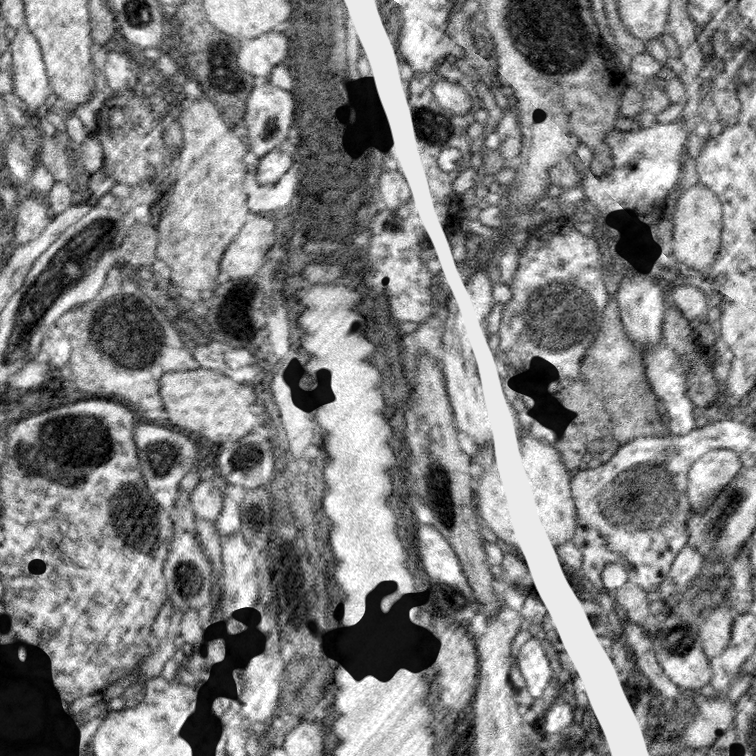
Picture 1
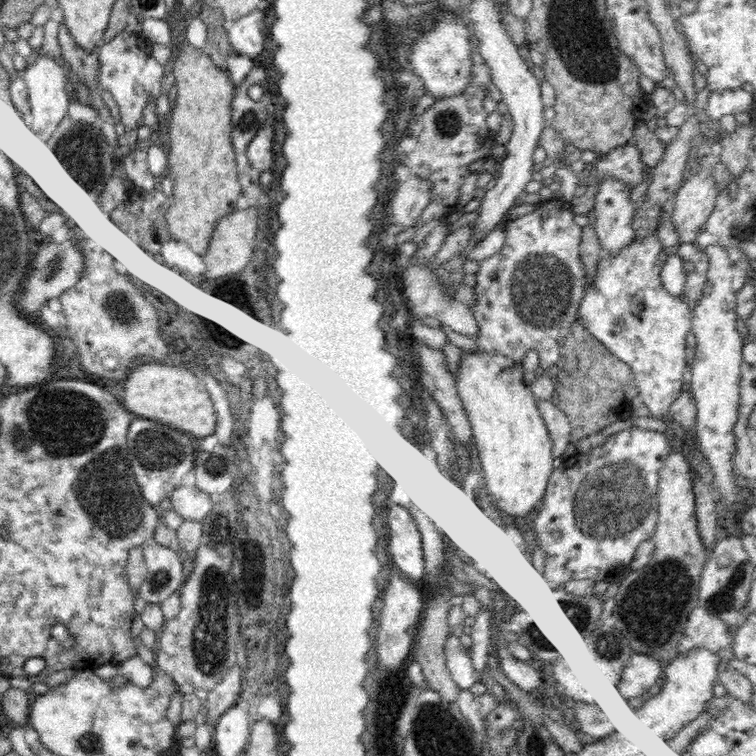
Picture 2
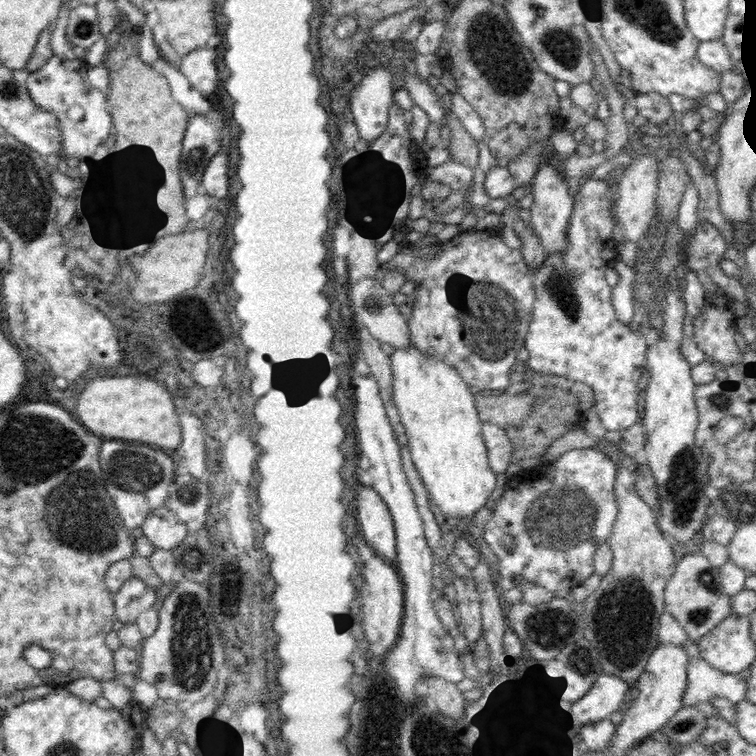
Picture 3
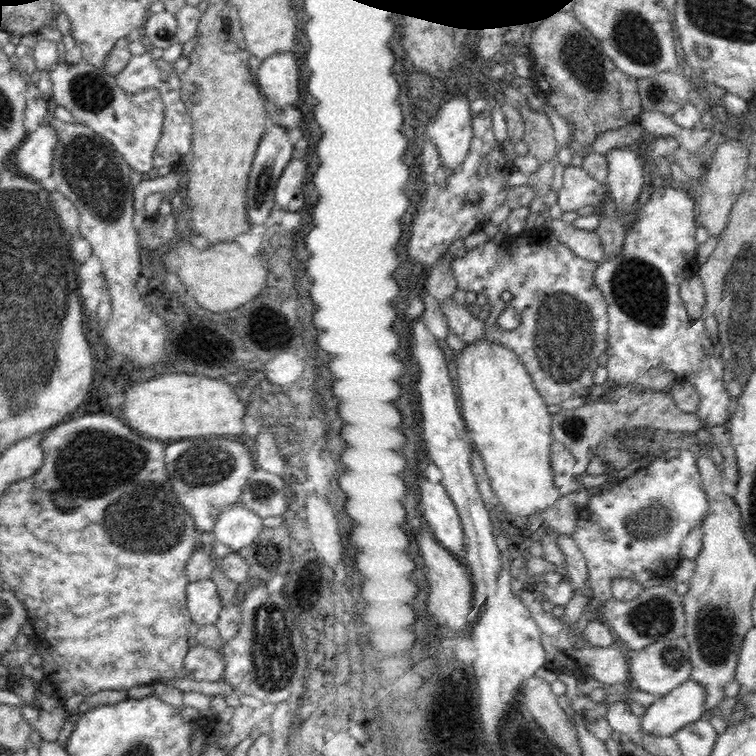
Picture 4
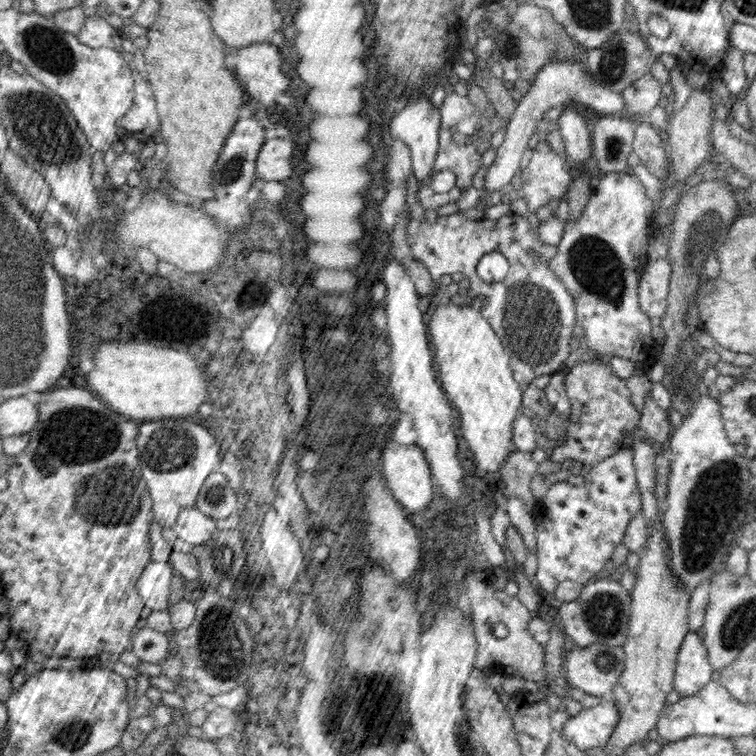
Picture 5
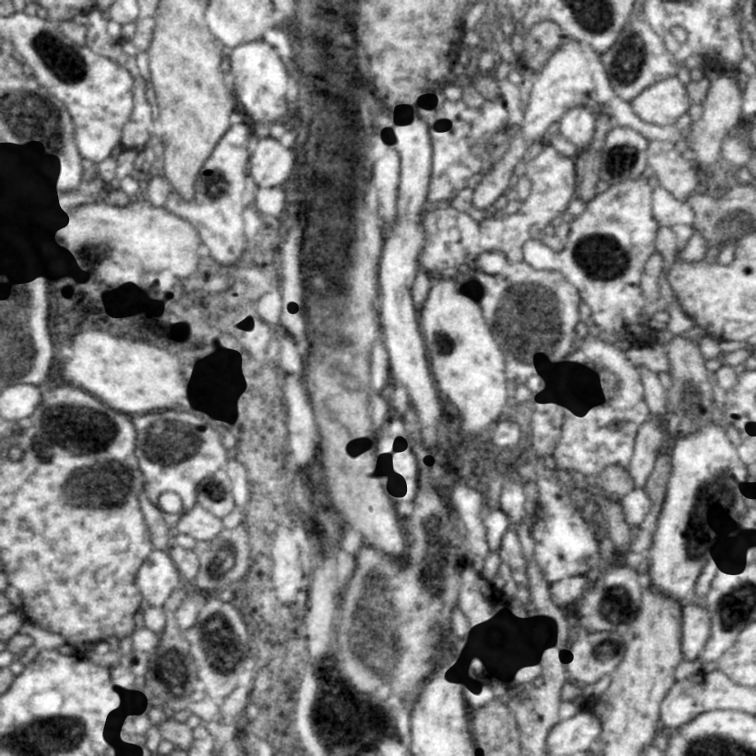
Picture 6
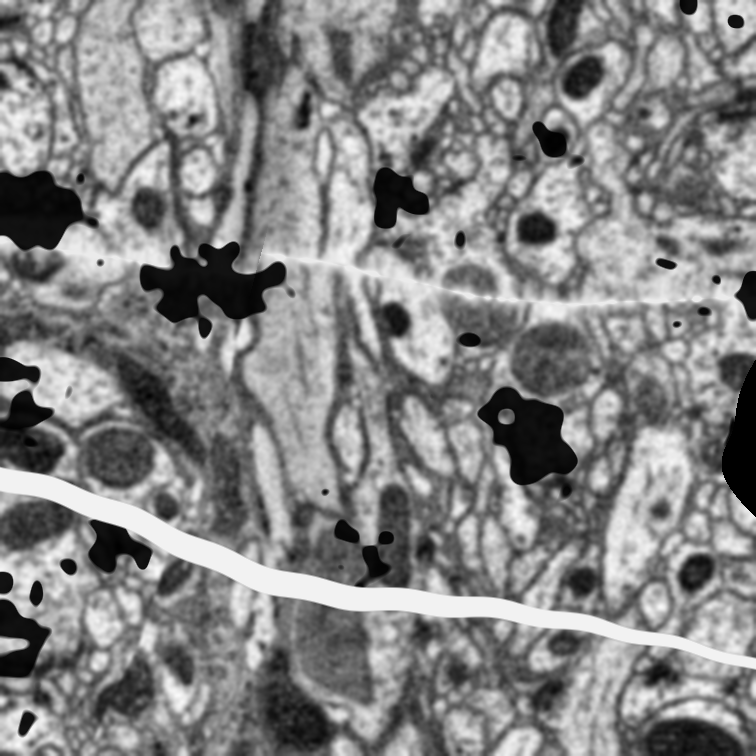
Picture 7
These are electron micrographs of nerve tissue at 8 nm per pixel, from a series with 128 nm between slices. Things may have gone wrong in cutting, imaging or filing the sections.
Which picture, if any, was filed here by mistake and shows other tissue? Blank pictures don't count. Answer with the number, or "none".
none

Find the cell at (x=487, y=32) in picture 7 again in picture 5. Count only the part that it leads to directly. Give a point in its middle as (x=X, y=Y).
(x=558, y=83)

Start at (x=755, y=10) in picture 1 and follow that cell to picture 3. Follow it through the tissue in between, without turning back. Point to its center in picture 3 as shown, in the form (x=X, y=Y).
(x=706, y=5)

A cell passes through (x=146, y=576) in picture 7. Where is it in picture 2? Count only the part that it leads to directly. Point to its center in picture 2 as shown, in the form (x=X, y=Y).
(x=193, y=504)

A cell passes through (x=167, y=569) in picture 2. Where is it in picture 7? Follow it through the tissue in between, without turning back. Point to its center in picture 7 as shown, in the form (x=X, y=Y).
(x=104, y=620)

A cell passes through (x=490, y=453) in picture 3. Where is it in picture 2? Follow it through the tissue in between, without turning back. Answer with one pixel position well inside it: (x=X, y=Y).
(x=559, y=426)

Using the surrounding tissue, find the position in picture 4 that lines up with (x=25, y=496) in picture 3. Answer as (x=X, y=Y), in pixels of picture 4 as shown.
(x=84, y=513)

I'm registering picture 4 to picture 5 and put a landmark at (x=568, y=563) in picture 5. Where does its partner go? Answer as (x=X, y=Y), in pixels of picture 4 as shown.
(x=624, y=567)

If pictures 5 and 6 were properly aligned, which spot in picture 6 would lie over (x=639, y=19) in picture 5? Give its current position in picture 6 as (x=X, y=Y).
(x=655, y=32)

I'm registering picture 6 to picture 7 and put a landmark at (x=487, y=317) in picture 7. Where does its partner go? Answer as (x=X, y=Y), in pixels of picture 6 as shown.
(x=533, y=338)

